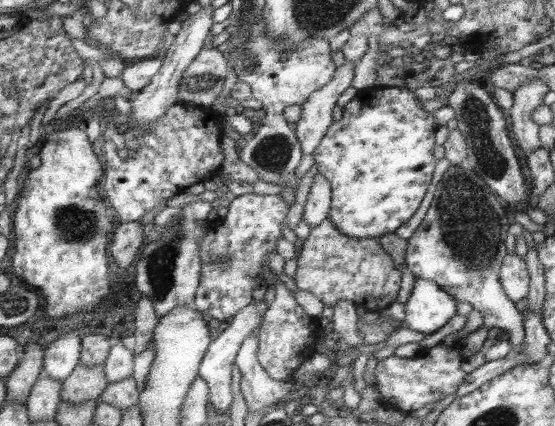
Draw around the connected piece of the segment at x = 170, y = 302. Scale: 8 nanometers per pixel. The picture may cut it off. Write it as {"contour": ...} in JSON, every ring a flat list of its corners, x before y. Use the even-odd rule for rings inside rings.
{"contour":[[194,201,184,204,178,214,171,217,163,228,166,232,158,233,160,239,149,242,142,248,140,260,135,262,136,290,148,295,153,302,155,313,162,318,172,312,175,306,194,304,199,285,199,249,200,240,208,228,213,207,206,201],[168,228,170,228,168,230]]}

